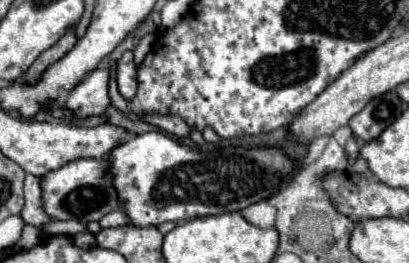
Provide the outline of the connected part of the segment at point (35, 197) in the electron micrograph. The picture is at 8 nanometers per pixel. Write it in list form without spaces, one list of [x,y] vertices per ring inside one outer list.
[[[26,175],[24,181],[24,193],[26,193],[26,205],[22,209],[22,219],[28,225],[42,227],[52,221],[52,217],[44,211],[44,199],[42,199],[42,189],[40,189],[40,179],[34,175]]]

